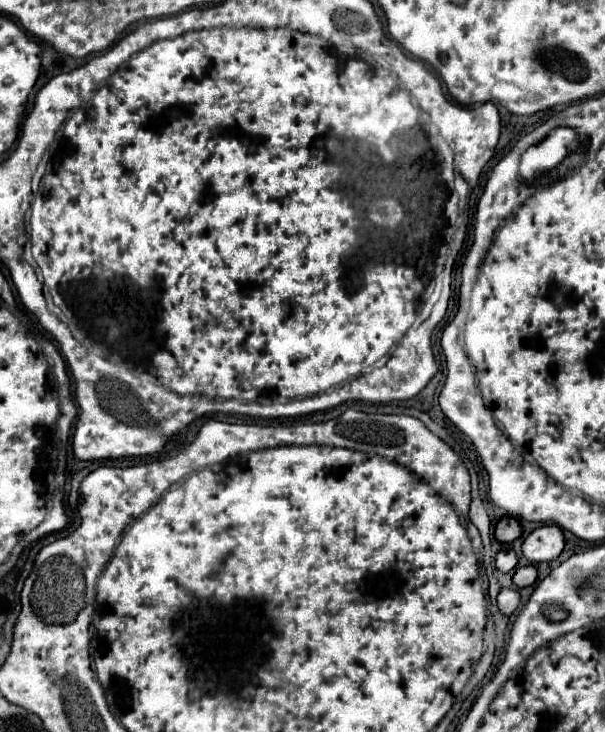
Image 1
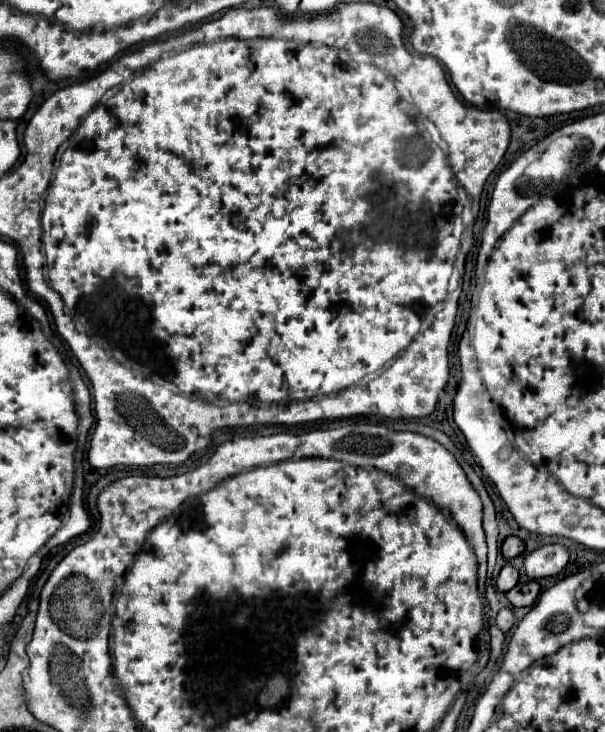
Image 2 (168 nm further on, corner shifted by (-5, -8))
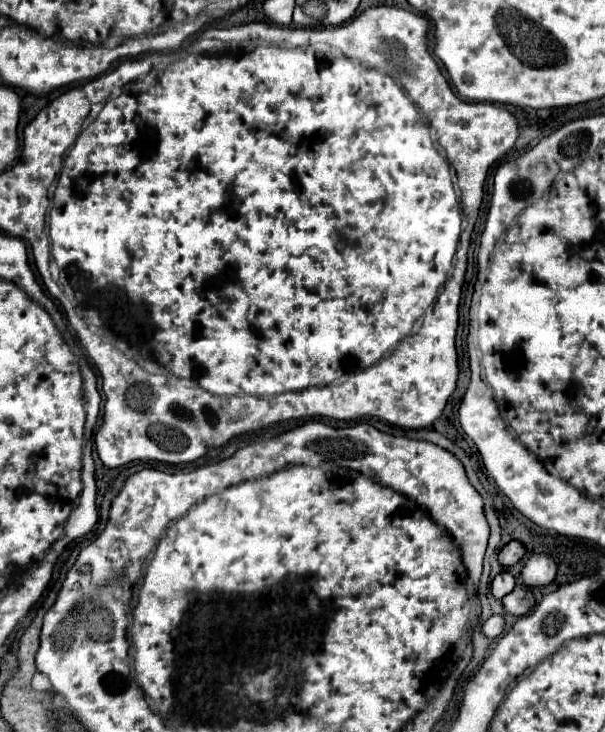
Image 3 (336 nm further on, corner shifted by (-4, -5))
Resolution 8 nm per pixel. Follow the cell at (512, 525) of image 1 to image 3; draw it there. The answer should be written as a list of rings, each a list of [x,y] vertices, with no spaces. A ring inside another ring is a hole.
[[[511,540],[509,544],[505,544],[501,548],[501,552],[499,552],[499,564],[505,566],[505,568],[513,566],[515,562],[519,562],[523,558],[523,554],[525,554],[525,546],[521,542],[517,542],[517,540]]]

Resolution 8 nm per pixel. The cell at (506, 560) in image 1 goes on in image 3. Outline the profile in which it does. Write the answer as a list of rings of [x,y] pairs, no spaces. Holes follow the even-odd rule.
[[[503,570],[501,574],[497,574],[497,576],[493,578],[493,582],[491,582],[491,592],[493,592],[495,598],[503,598],[505,594],[509,594],[509,592],[513,590],[513,586],[515,586],[513,574],[507,572],[507,570]]]

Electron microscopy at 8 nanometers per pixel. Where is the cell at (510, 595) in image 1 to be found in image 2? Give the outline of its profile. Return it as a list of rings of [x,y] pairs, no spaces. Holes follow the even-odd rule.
[[[500,609],[500,613],[496,615],[496,627],[500,631],[508,631],[514,625],[514,615],[510,609]]]

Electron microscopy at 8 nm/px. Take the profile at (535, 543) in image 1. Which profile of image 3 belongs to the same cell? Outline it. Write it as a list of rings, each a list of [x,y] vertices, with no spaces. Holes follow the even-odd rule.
[[[533,554],[525,562],[521,578],[523,578],[525,586],[533,588],[533,586],[549,584],[555,578],[555,574],[557,574],[557,564],[555,564],[555,560],[551,556],[547,556],[547,554]]]

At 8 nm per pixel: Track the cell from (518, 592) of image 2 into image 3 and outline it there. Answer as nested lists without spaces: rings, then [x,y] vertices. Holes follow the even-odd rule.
[[[515,586],[515,590],[511,590],[505,598],[503,598],[503,606],[509,614],[513,616],[525,616],[533,610],[535,606],[535,598],[533,592],[525,586]]]

